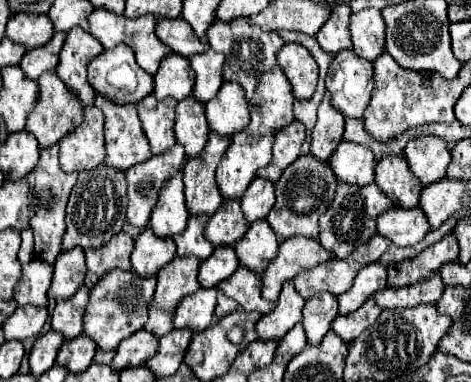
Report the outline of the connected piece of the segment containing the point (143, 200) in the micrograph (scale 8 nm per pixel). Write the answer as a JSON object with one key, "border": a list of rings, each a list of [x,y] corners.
{"border":[[[173,145],[169,151],[153,155],[145,163],[133,165],[125,171],[129,183],[127,221],[131,225],[147,227],[147,219],[151,219],[151,209],[157,203],[159,189],[169,177],[173,177],[179,171],[183,159],[183,147]]]}

